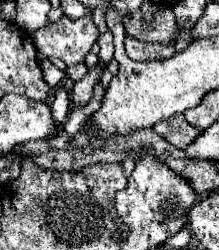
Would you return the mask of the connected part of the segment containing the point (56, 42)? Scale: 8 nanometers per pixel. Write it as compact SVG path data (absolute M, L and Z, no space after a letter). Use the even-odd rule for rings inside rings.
M61 16L59 22L53 22L35 32L35 48L45 58L61 58L67 66L79 64L85 60L85 54L97 42L99 32L89 16L69 20Z

